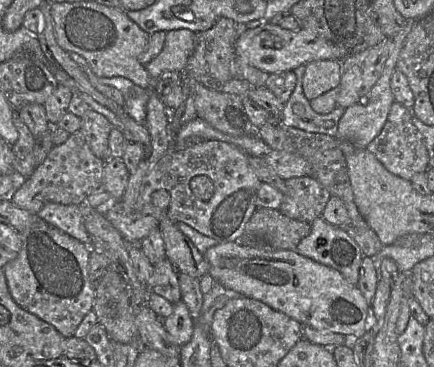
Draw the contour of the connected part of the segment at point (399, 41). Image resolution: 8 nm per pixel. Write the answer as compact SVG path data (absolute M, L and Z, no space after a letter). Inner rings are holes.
M408 21L405 27L393 37L394 48L385 62L382 73L371 88L367 98L360 103L356 103L345 108L339 123L336 138L339 140L348 140L357 148L366 148L367 145L381 132L384 127L387 117L395 99L391 90L391 77L397 69L397 62L400 52L405 44L408 35L411 33L416 21Z

